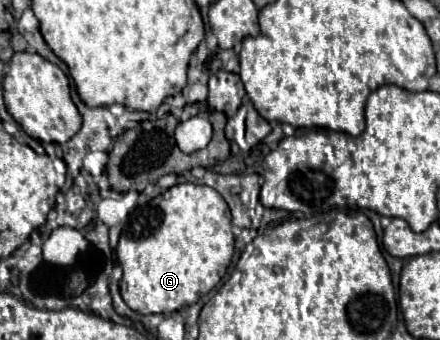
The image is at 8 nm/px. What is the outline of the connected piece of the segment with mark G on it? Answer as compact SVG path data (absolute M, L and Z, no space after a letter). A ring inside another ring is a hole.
M181 183L165 193L157 195L149 203L137 207L119 237L117 259L123 267L125 291L121 291L123 301L137 313L163 313L169 315L181 307L193 305L201 295L209 293L221 277L227 273L227 267L233 257L233 233L231 233L231 211L225 199L207 185Z

